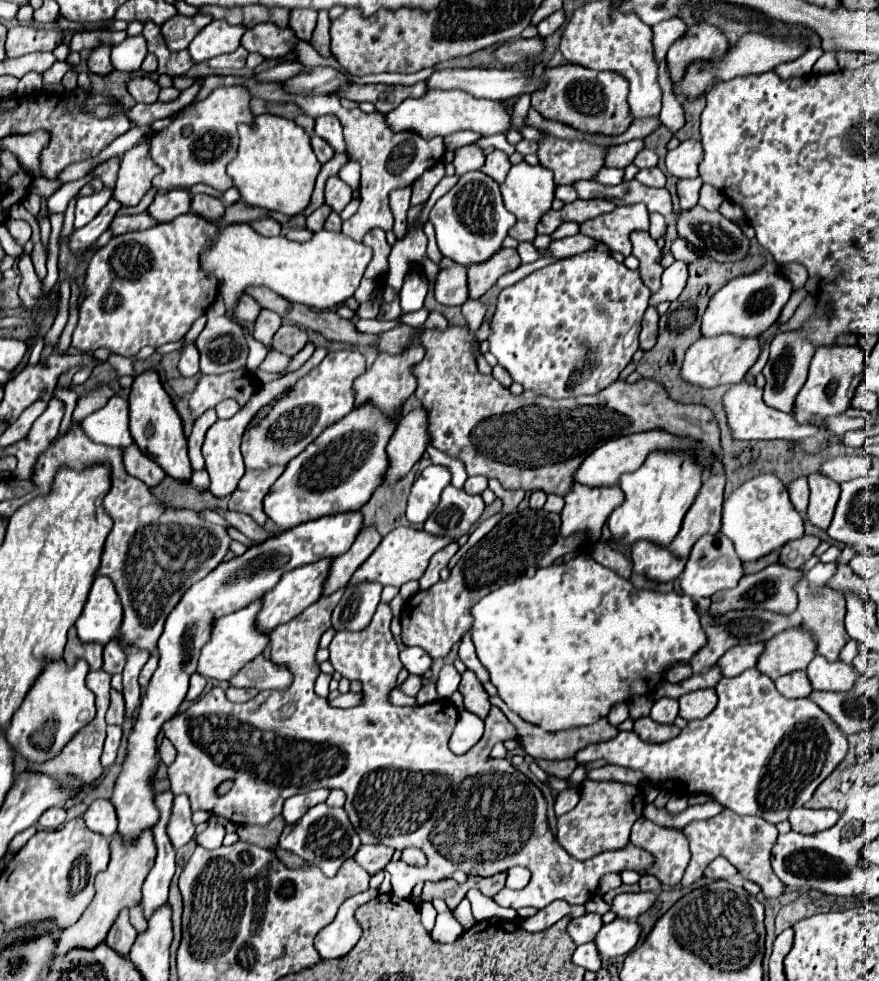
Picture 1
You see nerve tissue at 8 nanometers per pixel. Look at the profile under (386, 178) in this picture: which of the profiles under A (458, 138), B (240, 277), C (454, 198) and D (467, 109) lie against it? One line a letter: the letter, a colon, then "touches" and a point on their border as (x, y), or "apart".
A: touches (443, 143)
B: touches (350, 237)
C: apart
D: touches (408, 131)

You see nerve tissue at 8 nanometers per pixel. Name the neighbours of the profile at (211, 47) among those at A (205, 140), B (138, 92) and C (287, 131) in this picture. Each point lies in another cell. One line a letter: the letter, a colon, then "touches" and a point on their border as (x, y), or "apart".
A: apart
B: apart
C: apart

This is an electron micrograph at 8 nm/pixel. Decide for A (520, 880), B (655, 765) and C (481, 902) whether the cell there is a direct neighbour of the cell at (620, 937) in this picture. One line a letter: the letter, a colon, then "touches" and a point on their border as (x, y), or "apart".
A: apart
B: apart
C: apart

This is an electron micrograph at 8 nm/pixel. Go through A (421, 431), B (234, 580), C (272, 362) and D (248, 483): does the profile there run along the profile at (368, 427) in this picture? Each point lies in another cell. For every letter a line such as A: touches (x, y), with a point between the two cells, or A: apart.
A: touches (387, 452)
B: touches (322, 517)
C: apart
D: touches (268, 491)

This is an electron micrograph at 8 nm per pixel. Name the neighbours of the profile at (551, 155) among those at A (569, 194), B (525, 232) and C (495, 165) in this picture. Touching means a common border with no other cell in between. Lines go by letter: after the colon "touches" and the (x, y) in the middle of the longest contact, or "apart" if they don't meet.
A: touches (565, 184)
B: touches (551, 171)
C: apart

